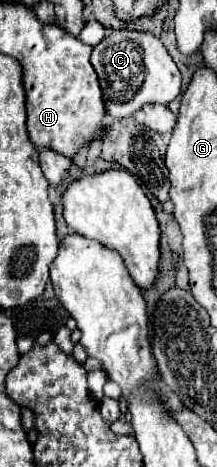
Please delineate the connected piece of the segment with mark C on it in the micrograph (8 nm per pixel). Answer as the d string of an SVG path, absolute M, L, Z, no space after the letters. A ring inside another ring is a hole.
M114 30L94 48L92 66L98 74L102 96L106 100L106 118L110 120L132 116L144 104L168 104L180 94L180 70L164 44L152 34Z

